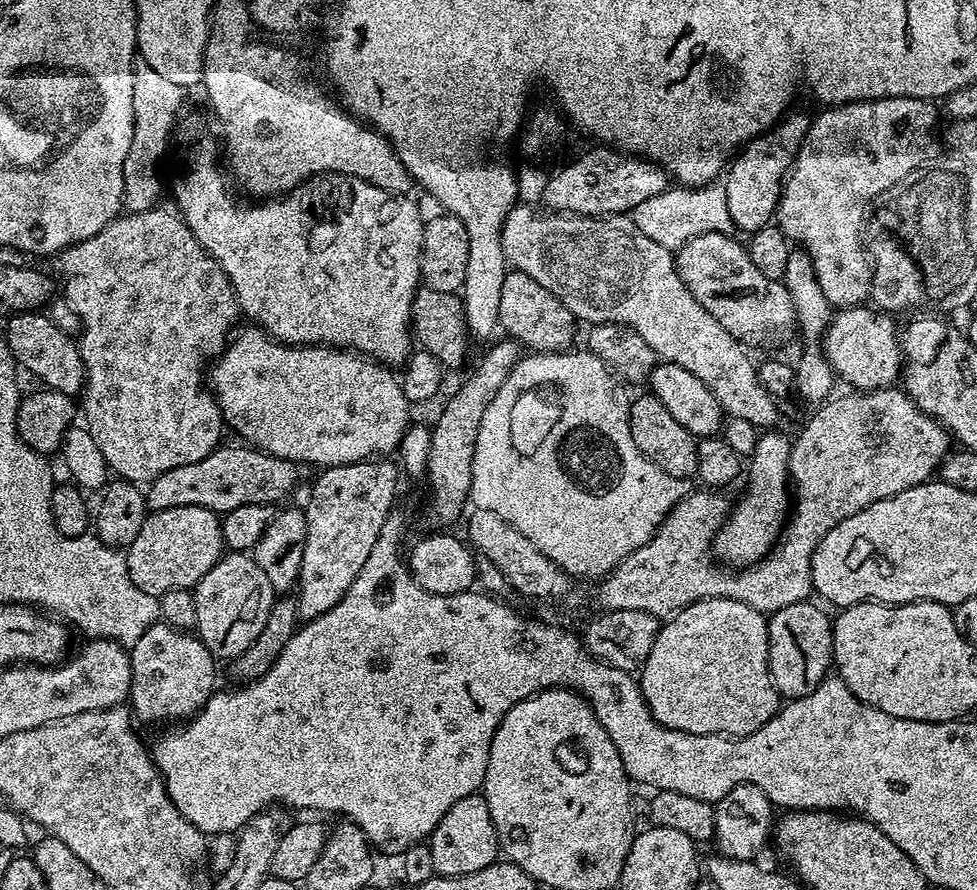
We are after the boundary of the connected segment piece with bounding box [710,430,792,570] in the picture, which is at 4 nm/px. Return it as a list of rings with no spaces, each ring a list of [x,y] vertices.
[[[764,430],[757,435],[756,448],[746,464],[746,480],[748,485],[744,488],[744,497],[731,505],[727,520],[721,524],[716,535],[712,538],[710,552],[721,565],[732,570],[749,568],[751,564],[757,564],[761,558],[772,551],[780,538],[781,531],[786,523],[786,517],[790,512],[790,477],[788,475],[788,463],[790,462],[790,450],[792,440],[789,437],[779,436],[776,430]]]

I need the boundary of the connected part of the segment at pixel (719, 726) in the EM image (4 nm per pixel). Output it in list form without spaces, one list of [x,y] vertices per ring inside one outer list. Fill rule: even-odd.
[[[730,598],[694,601],[661,623],[644,667],[639,669],[638,683],[652,717],[670,730],[729,738],[754,734],[782,707],[782,697],[772,685],[768,669],[768,616]]]

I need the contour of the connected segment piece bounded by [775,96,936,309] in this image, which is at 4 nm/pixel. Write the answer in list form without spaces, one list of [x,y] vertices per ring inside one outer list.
[[[890,98],[889,100],[857,100],[854,104],[837,104],[823,109],[820,117],[813,119],[808,126],[808,133],[802,142],[800,149],[796,151],[796,158],[792,161],[792,167],[784,181],[784,189],[780,192],[780,206],[776,209],[775,219],[781,231],[789,241],[797,240],[799,247],[812,260],[814,274],[818,278],[818,286],[822,286],[822,294],[826,294],[829,305],[837,309],[855,308],[863,305],[869,299],[872,286],[872,266],[870,257],[862,243],[862,229],[866,224],[866,213],[876,197],[894,186],[902,178],[906,178],[916,168],[921,167],[929,159],[932,152],[932,135],[936,132],[936,112],[927,100],[915,100],[914,98]]]

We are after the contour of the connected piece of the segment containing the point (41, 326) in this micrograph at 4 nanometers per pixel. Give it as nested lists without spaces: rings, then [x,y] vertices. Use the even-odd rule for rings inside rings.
[[[43,311],[14,312],[7,317],[8,329],[2,332],[7,340],[8,348],[12,351],[12,358],[21,369],[24,368],[32,376],[37,376],[45,388],[52,388],[67,396],[76,398],[84,391],[84,363],[80,357],[77,341],[72,340],[51,320],[43,316]]]

